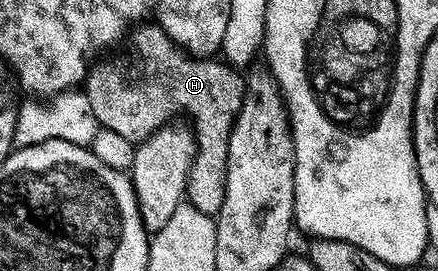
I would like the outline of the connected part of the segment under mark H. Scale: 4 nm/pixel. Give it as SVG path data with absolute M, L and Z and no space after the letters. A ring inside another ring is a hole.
M145 24L137 25L135 29L127 35L126 43L128 42L128 51L126 51L125 54L120 54L117 58L110 59L109 62L100 62L97 66L95 63L95 65L89 69L88 76L82 83L82 93L88 104L88 113L94 116L97 127L104 127L109 129L110 132L116 132L118 136L122 136L128 142L133 144L139 144L144 141L144 139L148 138L155 130L167 123L173 116L186 116L182 114L189 114L189 116L193 118L188 117L191 119L190 125L195 131L196 155L193 158L192 167L189 168L186 202L187 205L193 206L202 214L215 216L220 213L222 200L224 199L224 173L228 170L228 137L232 131L234 116L240 110L240 105L244 99L245 79L243 77L239 78L239 76L236 75L239 73L237 73L233 67L229 66L227 61L219 60L220 62L212 62L216 60L213 60L211 57L198 58L185 54L179 47L172 45L172 42L166 36L164 29L158 24L151 24L152 26L144 25Z

